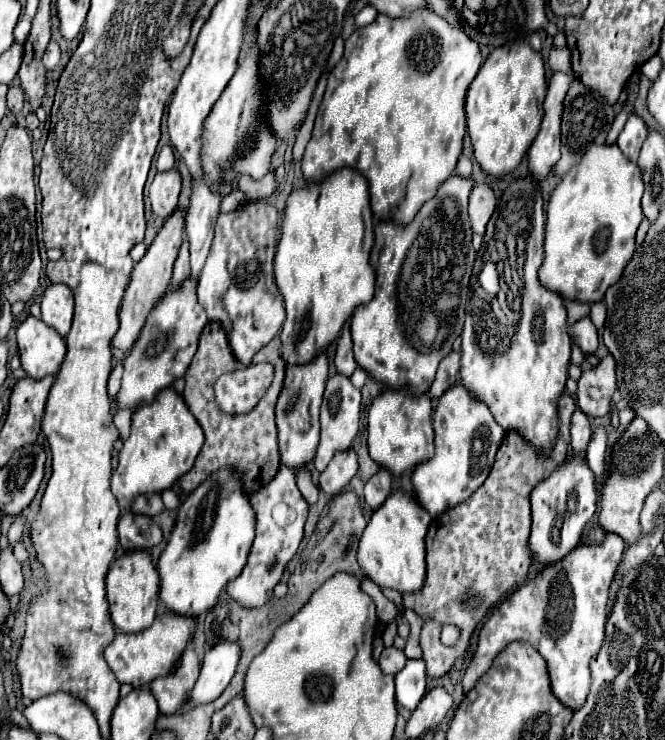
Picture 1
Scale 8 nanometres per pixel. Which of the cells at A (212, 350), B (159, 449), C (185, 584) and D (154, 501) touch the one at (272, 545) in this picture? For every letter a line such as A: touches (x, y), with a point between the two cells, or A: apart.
A: touches (266, 482)
B: apart
C: touches (251, 543)
D: apart

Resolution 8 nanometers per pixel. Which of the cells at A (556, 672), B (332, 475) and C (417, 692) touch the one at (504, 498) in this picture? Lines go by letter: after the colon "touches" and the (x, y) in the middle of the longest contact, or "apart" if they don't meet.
A: touches (513, 589)
B: apart
C: touches (424, 667)

